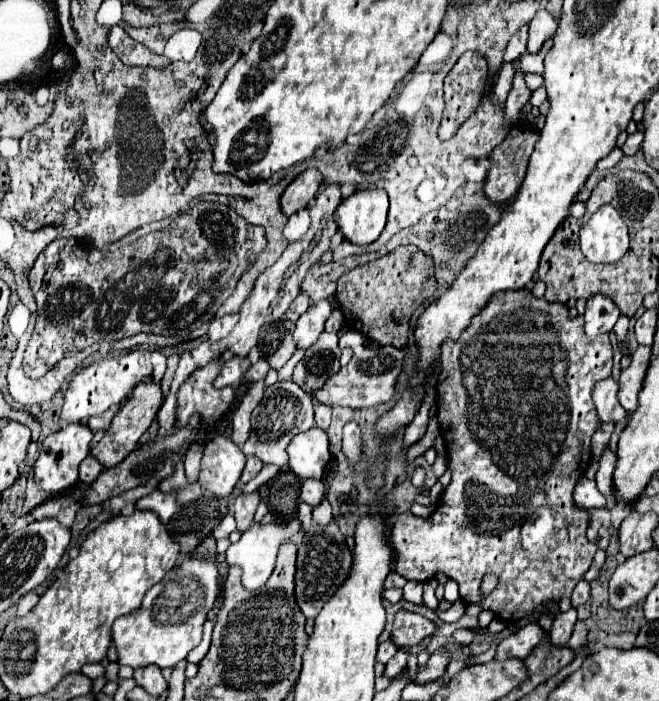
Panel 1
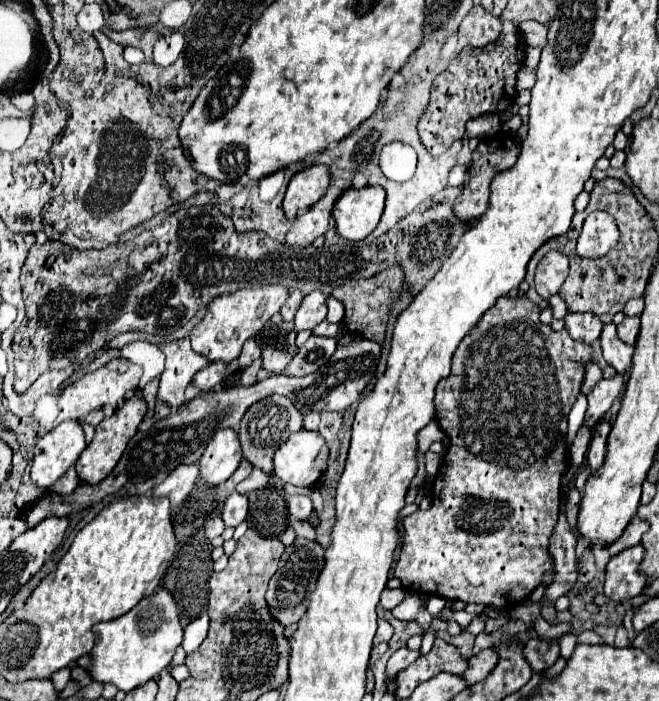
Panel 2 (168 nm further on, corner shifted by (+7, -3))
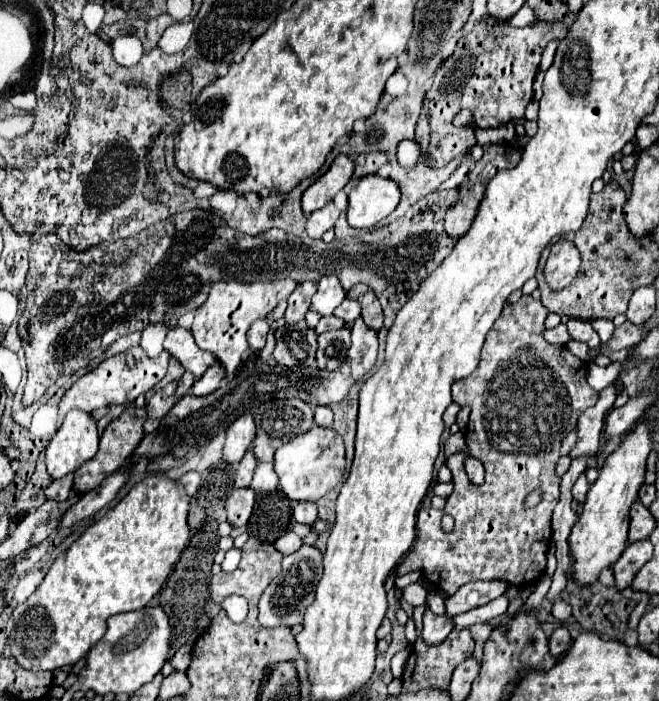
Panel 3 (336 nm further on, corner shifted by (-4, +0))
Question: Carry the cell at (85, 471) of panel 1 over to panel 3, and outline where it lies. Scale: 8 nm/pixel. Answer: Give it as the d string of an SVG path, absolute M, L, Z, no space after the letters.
M67 474L59 480L53 480L51 486L45 490L47 498L51 498L51 500L67 500L71 492L73 492L73 474Z

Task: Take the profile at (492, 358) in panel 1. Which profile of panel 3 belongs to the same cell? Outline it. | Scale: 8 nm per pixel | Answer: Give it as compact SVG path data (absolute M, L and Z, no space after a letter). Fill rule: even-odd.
M521 296L517 304L507 304L501 318L493 324L481 350L481 362L477 370L453 384L453 402L469 406L471 416L467 424L467 452L451 454L445 464L453 474L453 494L447 498L443 510L421 507L417 514L417 540L409 554L397 568L397 574L409 574L413 570L423 572L425 580L441 588L445 594L455 594L463 584L475 580L499 580L507 586L533 586L545 572L545 556L551 546L551 514L559 502L561 478L555 472L559 460L559 448L563 438L575 430L577 416L593 406L599 398L587 384L587 362L567 350L567 346L549 344L543 338L547 308L533 296ZM475 456L485 466L485 484L469 484L463 468L463 460ZM533 490L541 490L541 502L533 508L525 506L527 496ZM449 514L455 520L451 532L443 532L441 518Z

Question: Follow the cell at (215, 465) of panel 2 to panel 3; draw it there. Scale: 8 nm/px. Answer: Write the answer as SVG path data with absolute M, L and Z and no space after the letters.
M243 414L227 430L225 448L223 448L223 460L227 464L237 464L245 456L245 452L249 450L253 440L255 440L253 416L251 414Z

